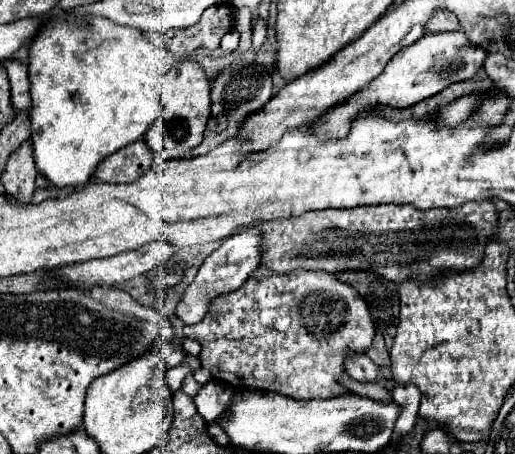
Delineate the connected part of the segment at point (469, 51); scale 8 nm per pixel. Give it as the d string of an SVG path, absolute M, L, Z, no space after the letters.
M461 30L423 32L423 36L417 42L399 50L399 54L395 54L387 62L385 70L375 80L371 80L367 86L357 90L357 94L345 98L343 102L333 106L325 116L321 116L317 126L313 126L317 128L315 134L321 140L327 140L327 138L341 140L351 132L349 126L353 124L353 118L357 118L357 114L361 114L363 110L371 110L377 104L389 106L389 108L409 108L421 100L427 100L439 94L441 90L445 90L447 86L471 78L483 66L485 52L487 50L481 50L481 46L469 42Z

